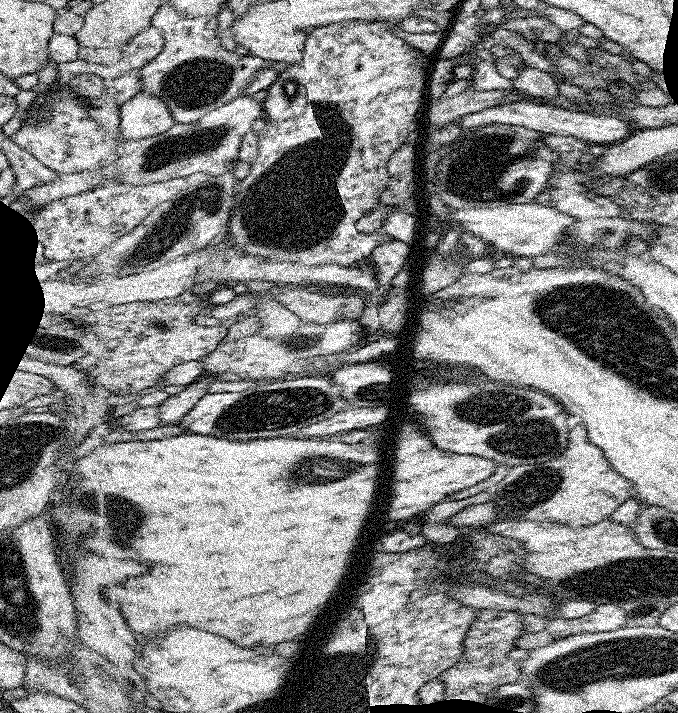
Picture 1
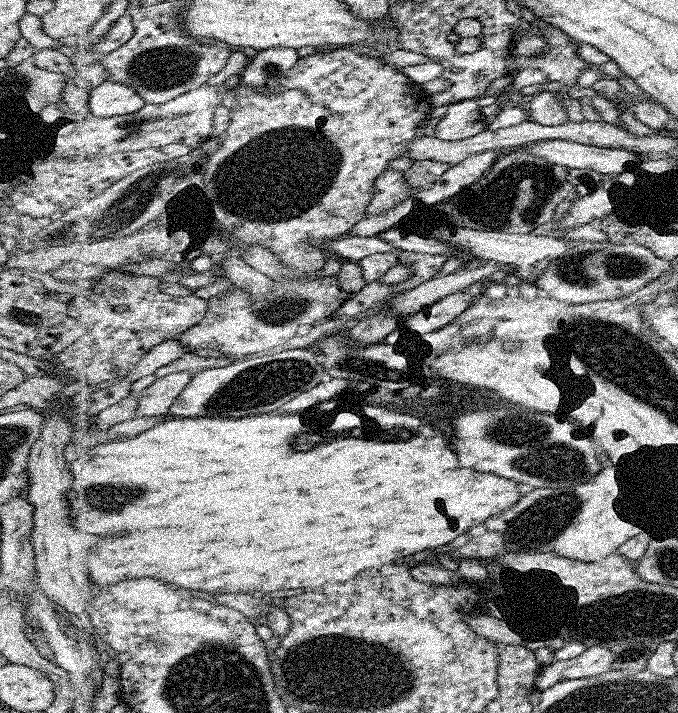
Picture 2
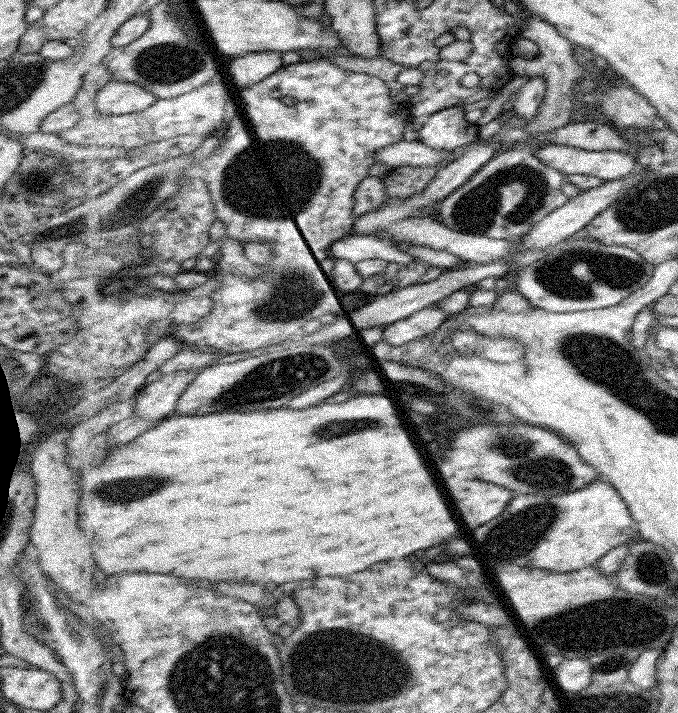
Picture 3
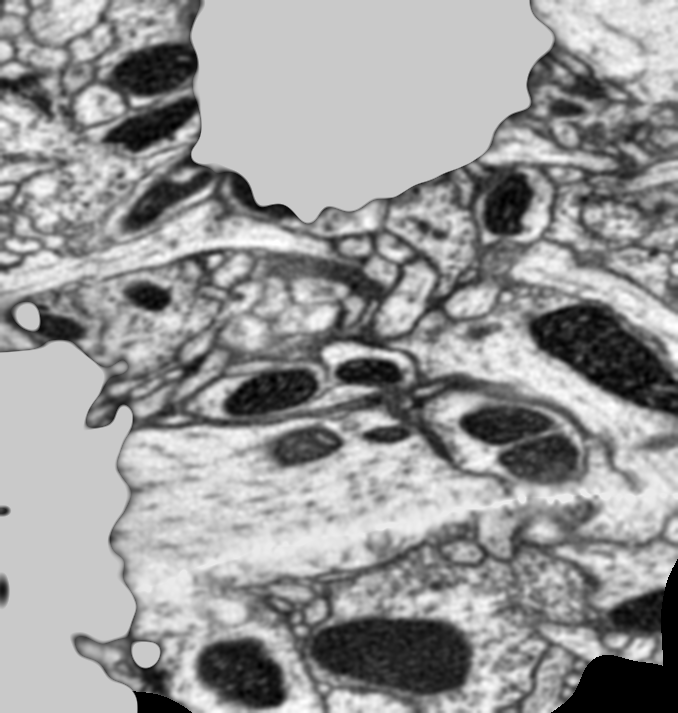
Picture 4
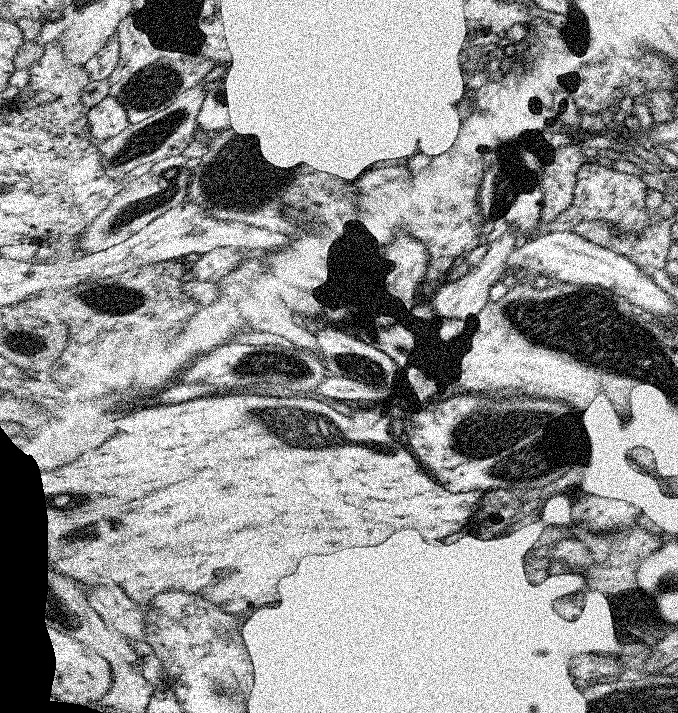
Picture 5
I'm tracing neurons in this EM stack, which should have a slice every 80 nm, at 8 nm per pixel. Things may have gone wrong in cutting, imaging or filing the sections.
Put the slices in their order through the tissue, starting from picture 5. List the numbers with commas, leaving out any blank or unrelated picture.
5, 4, 1, 2, 3

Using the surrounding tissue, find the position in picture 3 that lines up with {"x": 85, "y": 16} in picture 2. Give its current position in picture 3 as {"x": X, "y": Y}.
{"x": 95, "y": 11}

